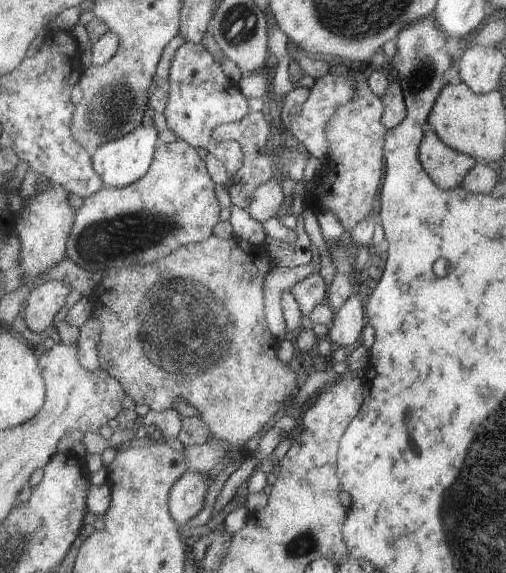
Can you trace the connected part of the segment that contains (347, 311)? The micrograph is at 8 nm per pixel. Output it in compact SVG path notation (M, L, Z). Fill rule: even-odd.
M357 292L344 303L338 312L334 313L329 330L332 346L354 346L362 342L367 322L367 308L362 302L362 296Z

